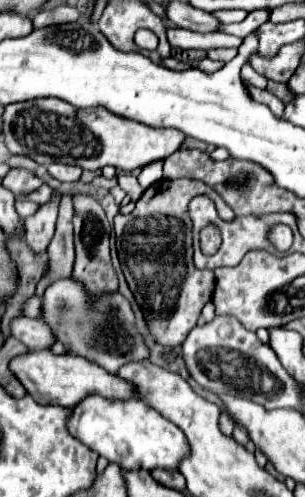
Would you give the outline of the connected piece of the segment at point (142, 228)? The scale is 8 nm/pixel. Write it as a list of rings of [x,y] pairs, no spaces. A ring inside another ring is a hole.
[[[190,178],[160,180],[142,194],[128,216],[118,214],[114,218],[116,246],[126,282],[144,312],[148,332],[160,346],[168,348],[180,346],[186,340],[214,292],[214,272],[198,270],[192,264],[192,222],[188,216],[188,202],[198,194],[206,194],[214,200],[222,220],[234,218],[232,208],[208,184]]]

